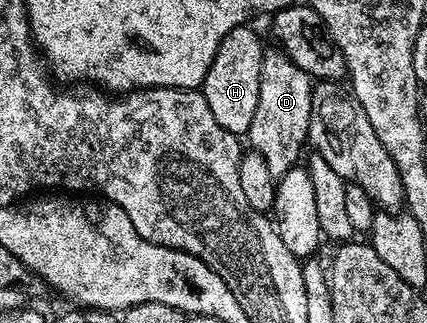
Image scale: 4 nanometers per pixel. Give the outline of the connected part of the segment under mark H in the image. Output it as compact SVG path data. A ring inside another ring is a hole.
M248 24L235 27L223 35L219 51L205 76L203 92L211 115L227 131L238 135L248 134L251 119L255 119L255 106L259 103L259 75L261 74L261 37Z

